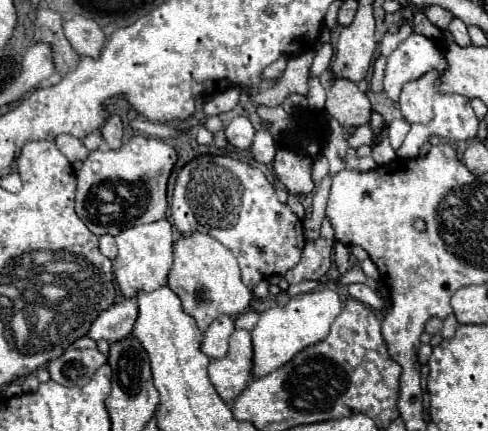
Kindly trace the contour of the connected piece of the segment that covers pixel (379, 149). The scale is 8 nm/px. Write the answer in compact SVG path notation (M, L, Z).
M386 128L382 130L382 140L380 140L378 144L374 144L372 150L374 150L374 154L372 154L374 160L376 160L376 164L380 164L380 166L384 166L384 164L396 160L396 152L392 150L392 146L390 146L390 142L388 142L388 130L386 130Z

